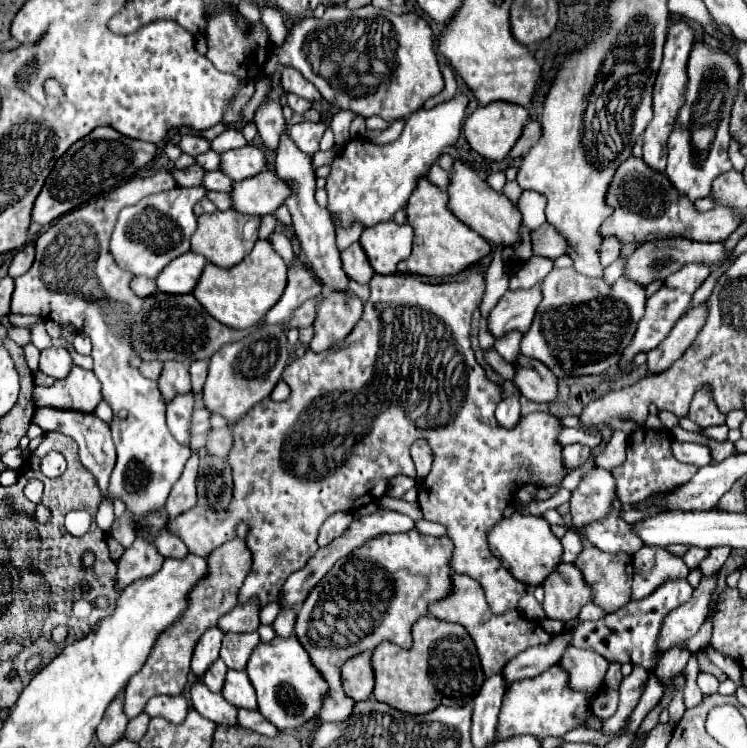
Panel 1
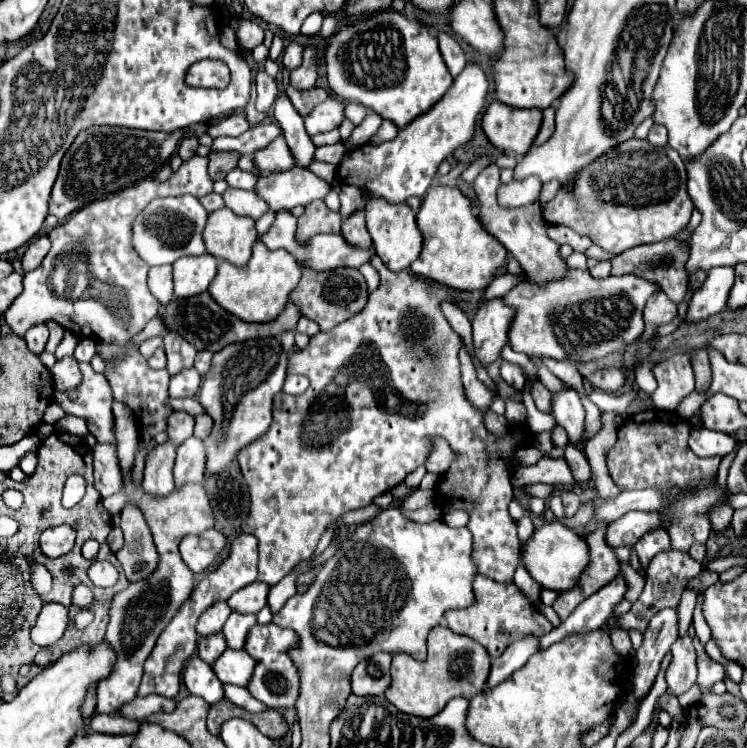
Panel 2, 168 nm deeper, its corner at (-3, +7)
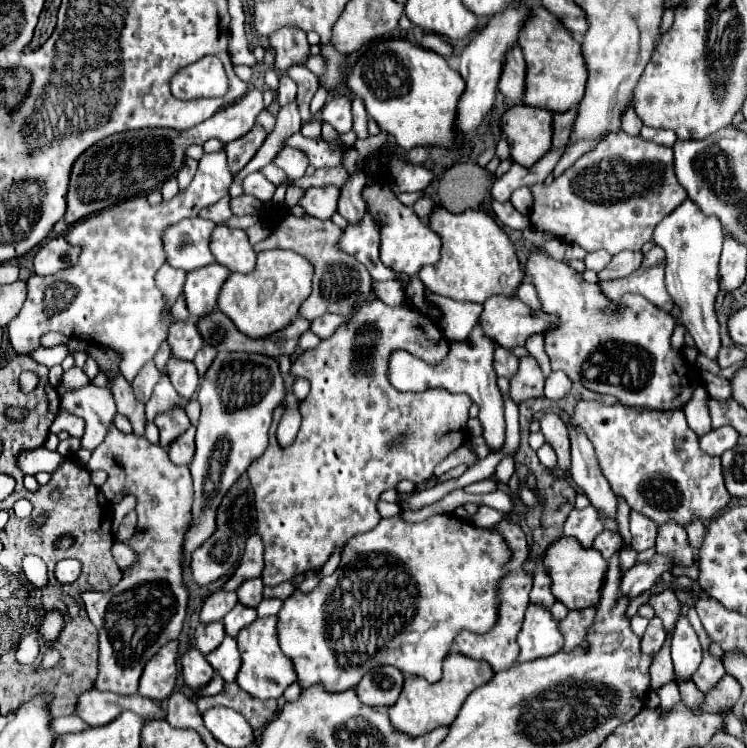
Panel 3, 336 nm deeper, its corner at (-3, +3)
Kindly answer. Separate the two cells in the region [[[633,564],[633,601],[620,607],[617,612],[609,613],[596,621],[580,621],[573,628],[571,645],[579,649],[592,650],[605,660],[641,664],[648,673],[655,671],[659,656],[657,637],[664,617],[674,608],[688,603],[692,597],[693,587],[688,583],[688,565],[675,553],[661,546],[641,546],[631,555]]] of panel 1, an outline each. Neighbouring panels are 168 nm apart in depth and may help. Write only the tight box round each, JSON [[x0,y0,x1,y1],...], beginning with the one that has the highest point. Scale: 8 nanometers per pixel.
[[631,546,688,600],[571,577,693,673]]

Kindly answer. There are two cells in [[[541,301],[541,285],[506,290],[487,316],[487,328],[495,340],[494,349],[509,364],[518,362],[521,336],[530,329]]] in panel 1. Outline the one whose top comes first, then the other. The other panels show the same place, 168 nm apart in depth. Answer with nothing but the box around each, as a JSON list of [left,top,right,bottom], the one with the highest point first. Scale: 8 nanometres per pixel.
[[487,285,541,340],[494,331,522,365]]

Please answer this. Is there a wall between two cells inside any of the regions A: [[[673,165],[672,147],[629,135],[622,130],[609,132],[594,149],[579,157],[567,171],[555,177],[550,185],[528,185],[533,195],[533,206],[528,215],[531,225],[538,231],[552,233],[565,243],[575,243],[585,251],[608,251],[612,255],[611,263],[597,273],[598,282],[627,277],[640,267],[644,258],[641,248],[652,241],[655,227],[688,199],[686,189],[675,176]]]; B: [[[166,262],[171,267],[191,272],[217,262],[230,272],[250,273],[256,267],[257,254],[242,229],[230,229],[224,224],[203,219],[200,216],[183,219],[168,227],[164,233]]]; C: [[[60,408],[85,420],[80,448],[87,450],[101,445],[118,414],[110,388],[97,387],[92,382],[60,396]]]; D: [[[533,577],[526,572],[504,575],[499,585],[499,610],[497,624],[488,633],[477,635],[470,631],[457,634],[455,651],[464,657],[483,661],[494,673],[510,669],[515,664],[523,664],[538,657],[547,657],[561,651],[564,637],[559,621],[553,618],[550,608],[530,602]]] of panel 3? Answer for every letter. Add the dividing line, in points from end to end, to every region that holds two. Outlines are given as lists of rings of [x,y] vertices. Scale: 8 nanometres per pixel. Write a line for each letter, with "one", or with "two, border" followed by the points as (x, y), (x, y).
A: two, border (640, 250), (624, 249), (612, 256)
B: two, border (218, 224), (212, 231), (209, 241), (210, 252), (216, 261)
C: one
D: two, border (529, 601), (524, 612), (522, 625), (516, 637), (519, 648), (516, 659), (518, 663)

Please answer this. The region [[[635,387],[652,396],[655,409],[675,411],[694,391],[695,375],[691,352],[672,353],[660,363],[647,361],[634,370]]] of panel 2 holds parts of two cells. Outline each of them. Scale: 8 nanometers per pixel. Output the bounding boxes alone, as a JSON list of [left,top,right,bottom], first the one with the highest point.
[[651,352,695,411],[634,361,657,396]]

